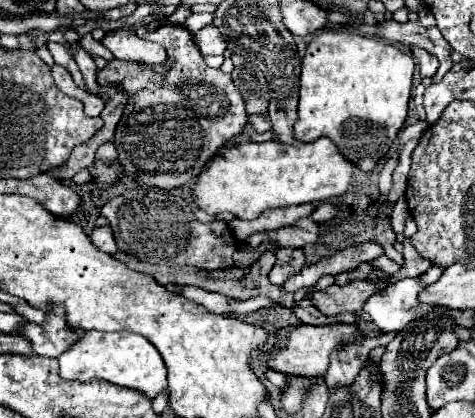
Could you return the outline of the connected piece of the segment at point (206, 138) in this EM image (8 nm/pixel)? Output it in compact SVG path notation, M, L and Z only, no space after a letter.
M165 24L149 32L145 26L139 26L135 34L161 44L167 56L175 58L175 66L167 76L161 76L145 64L111 60L107 68L97 72L101 84L121 86L129 96L113 140L119 162L129 178L143 184L159 188L191 184L201 174L205 162L233 136L243 132L249 118L241 92L231 82L229 74L209 68L203 62L193 34L187 28Z

